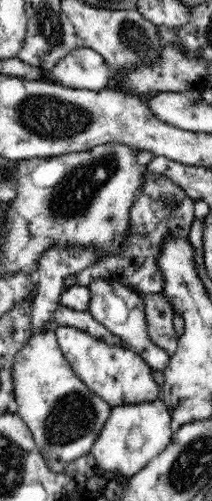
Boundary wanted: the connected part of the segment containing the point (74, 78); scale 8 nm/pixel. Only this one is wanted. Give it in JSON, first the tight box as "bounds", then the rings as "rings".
{"bounds":[49,47,112,92],"rings":[[[88,47],[71,51],[49,71],[54,83],[97,92],[108,85],[112,72],[102,55]]]}

